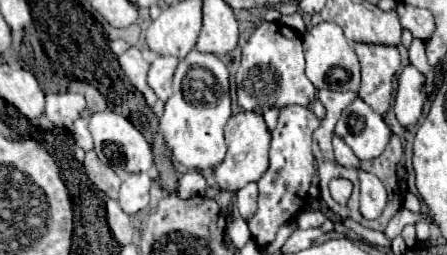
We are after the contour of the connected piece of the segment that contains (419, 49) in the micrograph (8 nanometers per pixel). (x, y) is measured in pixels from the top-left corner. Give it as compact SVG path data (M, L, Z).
M413 39L411 47L409 47L409 59L411 59L411 65L417 67L421 73L427 73L431 69L431 65L427 63L427 57L425 57L425 43L419 39Z

